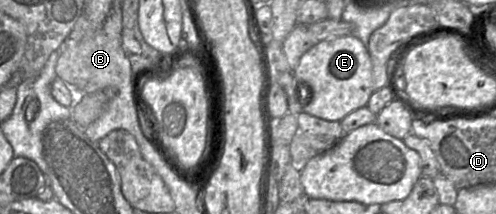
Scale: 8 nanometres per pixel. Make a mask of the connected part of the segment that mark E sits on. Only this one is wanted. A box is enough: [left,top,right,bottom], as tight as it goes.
[293,35,373,122]

